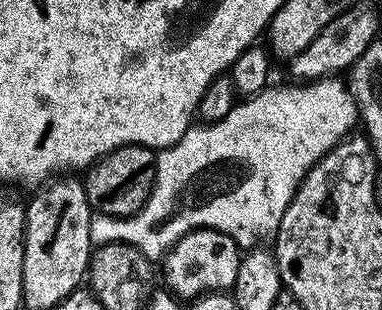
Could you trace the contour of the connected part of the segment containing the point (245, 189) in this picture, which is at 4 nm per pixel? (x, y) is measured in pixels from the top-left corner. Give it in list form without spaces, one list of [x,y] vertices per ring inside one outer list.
[[[330,77],[301,81],[293,85],[297,87],[269,85],[259,94],[250,95],[241,104],[238,102],[234,105],[223,121],[190,126],[178,143],[156,152],[153,188],[145,204],[124,219],[94,214],[89,221],[90,240],[97,245],[127,243],[140,254],[142,251],[147,258],[157,260],[173,247],[175,241],[179,241],[179,237],[188,231],[198,231],[201,227],[226,235],[238,248],[252,249],[258,246],[264,235],[272,236],[276,232],[305,174],[336,143],[346,138],[354,130],[353,126],[358,126],[356,102],[348,86],[339,80]]]

